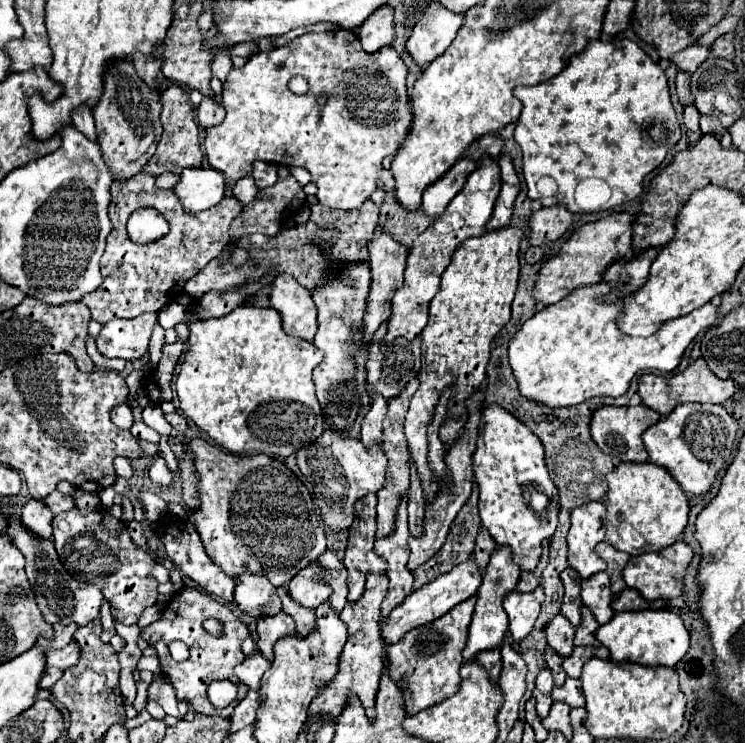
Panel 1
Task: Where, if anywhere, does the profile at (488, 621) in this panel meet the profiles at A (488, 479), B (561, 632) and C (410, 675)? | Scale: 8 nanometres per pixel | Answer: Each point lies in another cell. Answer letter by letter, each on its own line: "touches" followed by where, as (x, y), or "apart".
A: touches (511, 556)
B: apart
C: touches (468, 628)

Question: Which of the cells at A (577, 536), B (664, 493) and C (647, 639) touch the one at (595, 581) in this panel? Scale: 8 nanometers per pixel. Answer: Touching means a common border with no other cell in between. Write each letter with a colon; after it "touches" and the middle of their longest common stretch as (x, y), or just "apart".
A: touches (594, 573)
B: apart
C: touches (609, 620)

